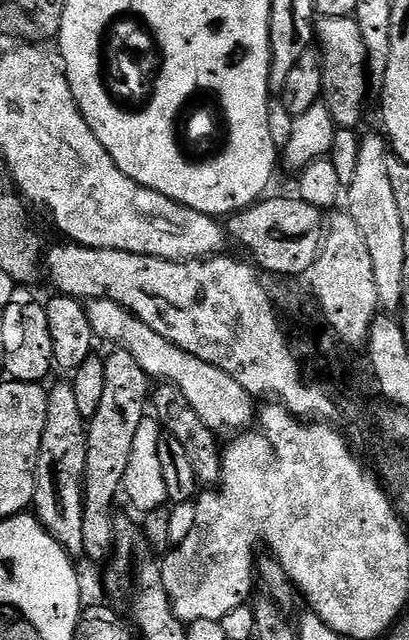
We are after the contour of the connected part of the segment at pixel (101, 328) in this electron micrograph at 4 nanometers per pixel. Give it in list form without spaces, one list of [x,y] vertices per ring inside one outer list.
[[[92,300],[86,305],[86,310],[91,331],[98,339],[100,336],[101,339],[108,340],[111,346],[124,348],[133,357],[134,361],[145,370],[150,379],[172,384],[179,389],[187,398],[193,410],[197,412],[197,416],[205,422],[207,428],[212,432],[220,435],[222,433],[230,433],[229,435],[232,435],[240,433],[252,425],[255,418],[254,399],[235,379],[230,378],[229,374],[225,374],[219,367],[215,367],[211,363],[202,362],[195,355],[181,350],[175,344],[169,342],[168,339],[162,338],[155,331],[150,330],[149,326],[141,322],[140,319],[137,319],[131,311],[127,308],[122,308],[117,302],[112,300]]]

